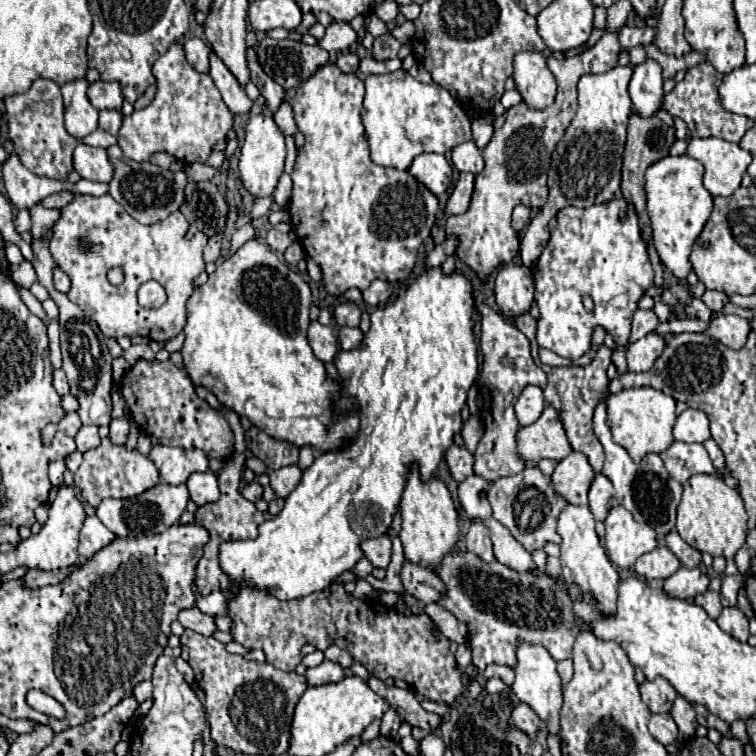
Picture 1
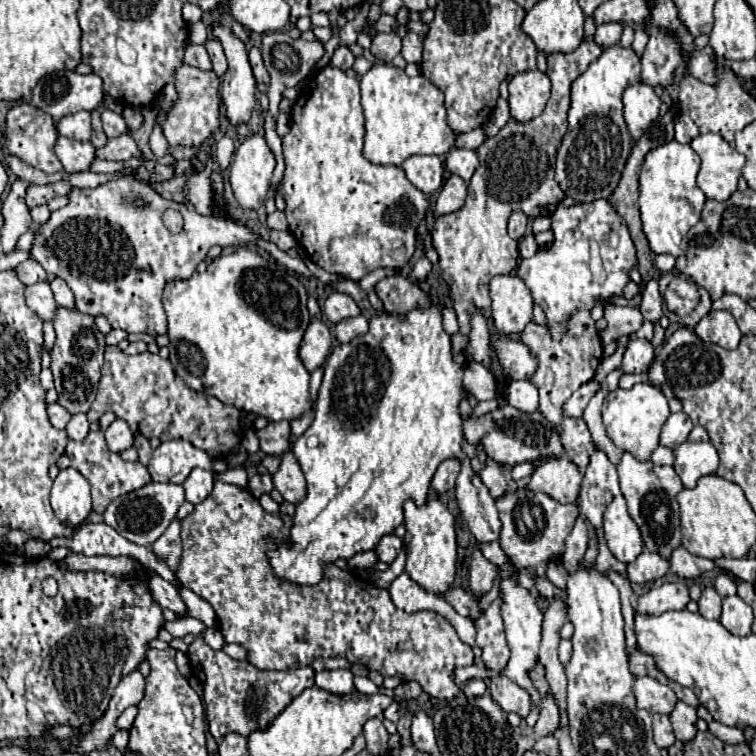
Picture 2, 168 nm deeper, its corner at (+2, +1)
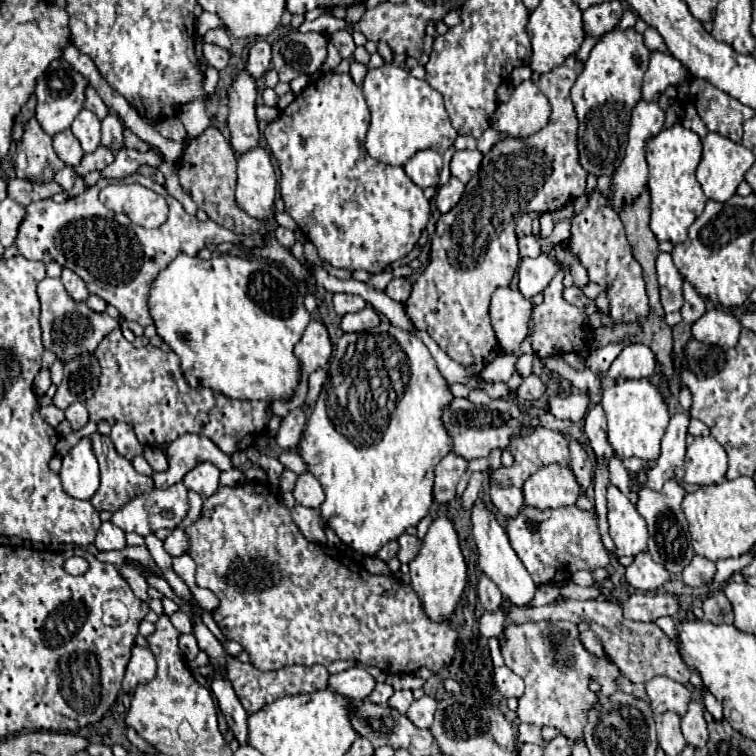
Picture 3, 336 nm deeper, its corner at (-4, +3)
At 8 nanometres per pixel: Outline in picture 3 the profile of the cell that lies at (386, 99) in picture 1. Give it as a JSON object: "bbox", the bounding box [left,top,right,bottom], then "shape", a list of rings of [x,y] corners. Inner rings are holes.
{"bbox":[364,63,458,165],"shape":[[[384,63],[378,69],[370,69],[364,79],[364,97],[372,113],[364,147],[382,163],[404,165],[420,149],[432,149],[442,155],[458,137],[444,109],[444,97],[426,79],[412,77],[404,67]]]}

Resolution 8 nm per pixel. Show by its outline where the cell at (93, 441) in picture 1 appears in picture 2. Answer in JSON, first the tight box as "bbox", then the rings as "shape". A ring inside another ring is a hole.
{"bbox":[66,413,90,441],"shape":[[[76,413],[76,415],[72,415],[72,419],[70,419],[68,425],[66,425],[68,439],[74,439],[74,441],[84,439],[84,437],[88,435],[88,427],[90,427],[90,423],[88,423],[88,419],[86,419],[84,413]]]}

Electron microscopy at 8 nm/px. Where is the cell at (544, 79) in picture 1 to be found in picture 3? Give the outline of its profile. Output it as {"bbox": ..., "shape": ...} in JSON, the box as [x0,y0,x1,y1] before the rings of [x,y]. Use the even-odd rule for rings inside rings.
{"bbox":[494,81,550,137],"shape":[[[522,81],[508,103],[498,105],[494,127],[510,137],[528,137],[550,119],[550,103],[534,81]]]}

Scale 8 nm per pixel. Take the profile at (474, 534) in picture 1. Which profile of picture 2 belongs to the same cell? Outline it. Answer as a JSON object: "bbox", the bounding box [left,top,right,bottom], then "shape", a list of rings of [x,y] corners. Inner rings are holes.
{"bbox":[470,549,494,597],"shape":[[[476,549],[470,563],[470,593],[478,597],[486,595],[492,589],[494,579],[494,567],[490,567],[490,563],[486,563],[486,559],[482,559],[482,553]]]}

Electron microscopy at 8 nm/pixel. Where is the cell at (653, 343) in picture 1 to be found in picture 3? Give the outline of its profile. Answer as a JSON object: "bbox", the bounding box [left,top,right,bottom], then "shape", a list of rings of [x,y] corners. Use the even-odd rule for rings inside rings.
{"bbox":[608,343,656,379],"shape":[[[632,343],[628,345],[616,361],[608,369],[608,377],[612,379],[642,379],[650,377],[656,367],[656,357],[652,349],[644,343]]]}

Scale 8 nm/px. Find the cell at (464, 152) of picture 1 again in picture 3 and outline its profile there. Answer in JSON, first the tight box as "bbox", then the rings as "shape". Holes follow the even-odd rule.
{"bbox":[450,151,482,183],"shape":[[[456,151],[450,161],[450,173],[462,183],[468,183],[480,169],[482,153],[480,151]]]}

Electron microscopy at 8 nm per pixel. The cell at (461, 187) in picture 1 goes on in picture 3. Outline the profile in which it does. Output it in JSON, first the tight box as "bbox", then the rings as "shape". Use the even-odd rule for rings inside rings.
{"bbox":[434,177,466,213],"shape":[[[450,177],[446,185],[438,187],[438,193],[434,197],[436,209],[440,213],[448,213],[460,201],[460,197],[464,195],[464,189],[466,189],[466,185],[458,177]]]}

